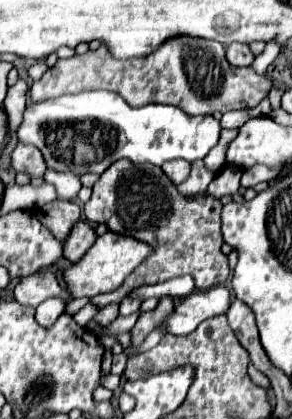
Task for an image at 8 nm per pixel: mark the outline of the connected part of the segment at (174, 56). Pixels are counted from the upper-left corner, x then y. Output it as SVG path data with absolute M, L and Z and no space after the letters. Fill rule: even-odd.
M171 38L171 42L165 42L165 46L159 46L159 50L147 58L115 60L107 54L107 46L71 58L59 58L53 68L33 82L29 98L35 104L55 96L79 94L83 90L111 90L121 94L131 106L173 104L187 114L225 114L229 110L241 110L243 106L257 106L269 94L269 84L271 80L267 76L251 68L231 66L221 42L211 42L207 38ZM187 60L191 60L191 76L187 72Z

